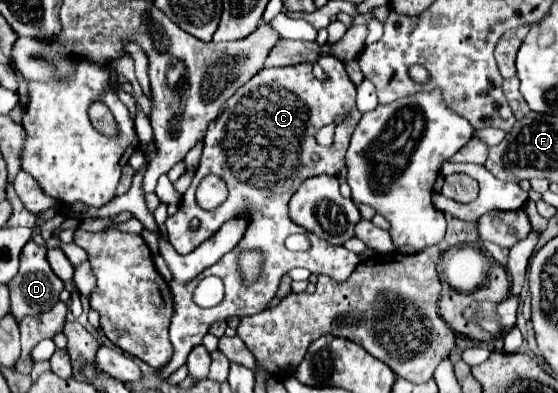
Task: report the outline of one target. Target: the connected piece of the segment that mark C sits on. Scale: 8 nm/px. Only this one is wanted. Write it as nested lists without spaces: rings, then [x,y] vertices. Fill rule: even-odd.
[[[321,55],[317,57],[317,63],[325,69],[329,79],[325,83],[317,81],[313,75],[313,63],[299,63],[299,65],[287,65],[287,67],[273,67],[273,69],[261,69],[251,81],[247,81],[243,87],[237,89],[233,97],[225,101],[225,107],[221,107],[219,117],[209,125],[207,135],[205,135],[205,147],[201,155],[199,169],[193,177],[191,187],[185,191],[183,201],[179,203],[179,211],[165,221],[167,227],[167,237],[169,243],[175,247],[179,255],[187,255],[193,249],[197,249],[205,239],[215,235],[225,221],[235,219],[237,215],[247,217],[247,229],[241,237],[241,241],[225,253],[215,265],[207,267],[201,271],[195,279],[189,283],[177,283],[171,279],[171,295],[173,295],[173,317],[171,317],[171,343],[173,343],[173,357],[167,363],[167,367],[161,367],[157,373],[161,377],[171,375],[177,371],[181,365],[185,365],[189,351],[201,343],[205,333],[209,331],[209,325],[219,319],[227,317],[245,317],[245,315],[255,315],[263,311],[269,301],[275,297],[275,291],[279,287],[281,277],[291,271],[293,267],[305,267],[311,273],[325,273],[337,281],[345,281],[353,269],[359,265],[359,255],[347,251],[345,247],[335,247],[317,235],[309,235],[311,249],[307,253],[293,253],[285,247],[285,239],[291,233],[305,233],[303,227],[293,223],[289,219],[287,203],[291,195],[299,189],[299,185],[313,177],[313,175],[337,175],[345,167],[345,151],[349,145],[351,136],[355,130],[361,113],[355,107],[355,85],[351,83],[345,63],[341,59],[335,59],[333,55]],[[340,113],[349,113],[349,116],[342,123],[335,126],[335,141],[331,147],[321,147],[315,141],[315,133],[323,127],[335,121],[335,117]],[[273,149],[283,149],[283,159],[275,163],[275,167],[269,165],[273,161],[271,151]],[[297,153],[299,161],[287,163],[287,155]],[[313,155],[319,155],[319,161],[313,161]],[[205,175],[215,175],[223,177],[223,181],[229,187],[229,197],[215,209],[205,211],[197,205],[195,201],[195,189],[199,181]],[[199,219],[201,227],[197,231],[189,229],[189,221]],[[245,249],[261,249],[265,253],[265,267],[261,279],[245,287],[239,279],[239,269],[237,269],[237,255]],[[215,267],[215,275],[223,279],[225,283],[225,299],[221,305],[203,309],[195,305],[193,301],[193,289],[197,283],[209,275],[209,271]]]

